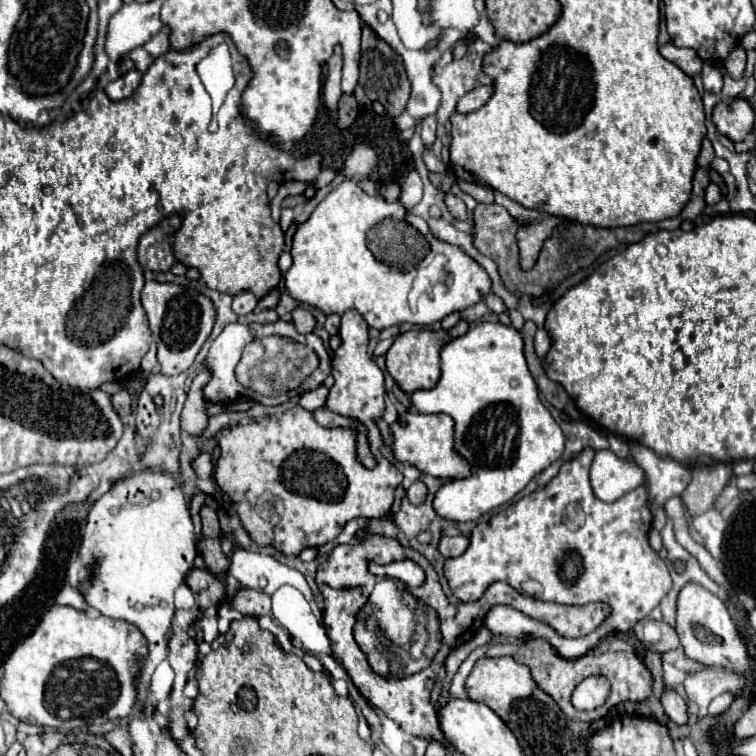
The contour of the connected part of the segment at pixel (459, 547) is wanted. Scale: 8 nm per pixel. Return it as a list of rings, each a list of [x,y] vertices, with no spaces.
[[[443,537],[441,543],[439,543],[439,551],[445,559],[449,557],[459,557],[465,553],[465,549],[469,547],[469,537]]]

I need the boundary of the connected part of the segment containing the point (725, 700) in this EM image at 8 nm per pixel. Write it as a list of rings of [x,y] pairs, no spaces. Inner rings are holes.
[[[729,693],[719,695],[719,697],[709,705],[709,715],[711,715],[711,717],[719,717],[721,713],[725,713],[725,711],[729,709],[731,703],[733,703],[733,697],[731,697]]]

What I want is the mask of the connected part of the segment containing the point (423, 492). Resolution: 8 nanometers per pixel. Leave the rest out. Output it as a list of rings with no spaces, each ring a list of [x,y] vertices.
[[[417,479],[409,489],[407,489],[407,499],[415,505],[420,505],[427,497],[427,487],[421,479]]]

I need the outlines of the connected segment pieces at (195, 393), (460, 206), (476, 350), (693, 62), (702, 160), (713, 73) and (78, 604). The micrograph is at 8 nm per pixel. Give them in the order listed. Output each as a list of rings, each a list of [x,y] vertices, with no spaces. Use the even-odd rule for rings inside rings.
[[[205,365],[199,375],[193,379],[191,389],[187,393],[181,427],[189,431],[191,435],[199,435],[207,427],[207,411],[205,411],[205,399],[203,399],[203,387],[211,381],[211,367]]]
[[[445,195],[445,203],[447,203],[447,209],[451,211],[451,215],[455,217],[455,219],[459,219],[459,221],[465,221],[467,219],[467,207],[465,207],[465,203],[459,199],[459,197],[455,197],[455,195]]]
[[[501,323],[473,325],[463,337],[449,341],[441,351],[441,379],[429,391],[415,391],[411,401],[419,413],[445,413],[455,421],[455,449],[469,461],[471,477],[445,481],[437,491],[433,507],[439,517],[461,523],[475,521],[491,509],[511,501],[525,485],[561,459],[565,449],[565,435],[541,403],[537,385],[527,367],[523,353],[523,337],[517,329]]]
[[[667,43],[667,45],[661,45],[661,47],[659,47],[659,53],[661,53],[667,61],[675,63],[675,65],[677,65],[685,75],[689,75],[689,77],[695,77],[695,75],[701,73],[703,61],[699,61],[699,57],[697,57],[697,53],[695,53],[693,49],[681,49],[681,47],[675,47],[675,45]]]
[[[703,139],[701,153],[699,153],[699,157],[697,157],[697,165],[699,165],[699,167],[709,167],[713,159],[715,159],[715,153],[713,153],[711,141],[709,141],[709,139]]]
[[[705,65],[701,77],[703,77],[703,87],[705,87],[707,93],[715,93],[715,95],[721,93],[723,77],[721,77],[721,73],[717,69],[711,69],[711,65]]]
[[[69,585],[61,589],[61,593],[57,595],[57,603],[59,605],[69,605],[77,611],[87,611],[87,603],[83,601],[83,595],[75,587],[69,587]]]

